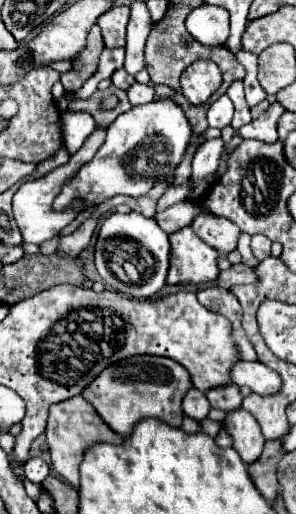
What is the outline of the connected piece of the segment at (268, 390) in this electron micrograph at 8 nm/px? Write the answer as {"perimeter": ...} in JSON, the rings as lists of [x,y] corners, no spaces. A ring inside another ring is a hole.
{"perimeter":[[[238,360],[230,368],[232,382],[238,386],[248,386],[256,394],[274,394],[280,390],[280,376],[260,362]]]}

